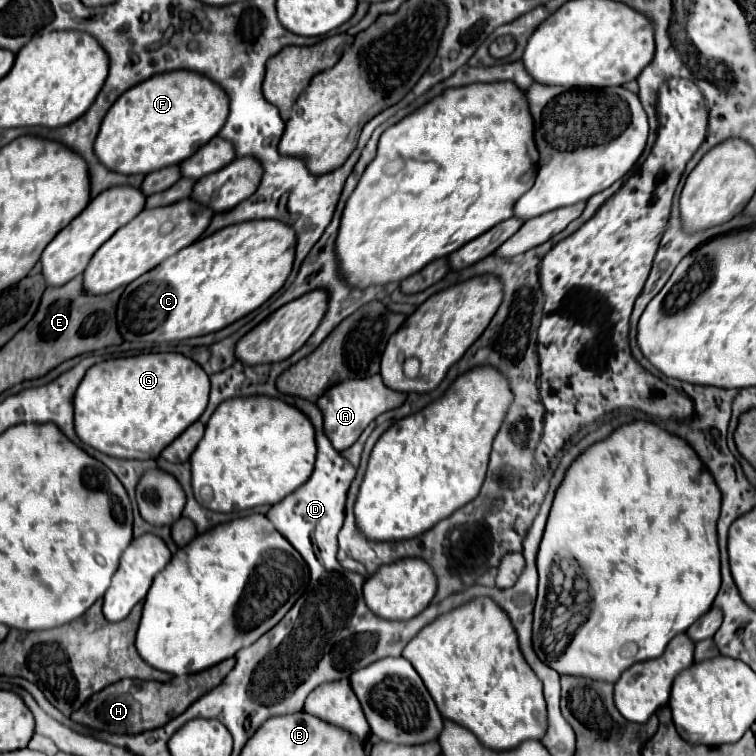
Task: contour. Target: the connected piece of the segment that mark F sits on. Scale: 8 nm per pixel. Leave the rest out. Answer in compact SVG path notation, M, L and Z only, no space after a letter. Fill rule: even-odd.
M168 71L134 85L118 97L102 121L100 133L94 141L94 153L110 171L124 175L148 175L170 165L180 165L184 159L192 157L202 145L218 135L226 117L228 97L214 81L194 71Z

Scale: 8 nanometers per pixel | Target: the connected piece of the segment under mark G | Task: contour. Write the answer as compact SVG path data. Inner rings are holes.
M148 353L108 359L90 367L74 395L74 427L82 443L116 459L158 459L162 449L200 419L208 405L210 381L198 363L180 353Z

